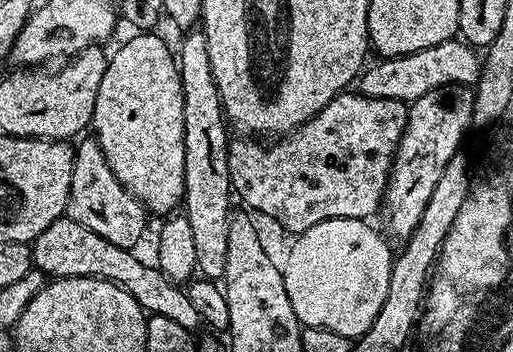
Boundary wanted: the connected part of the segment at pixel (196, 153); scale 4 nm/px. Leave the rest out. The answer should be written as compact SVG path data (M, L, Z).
M194 28L182 42L182 47L177 47L176 61L178 75L182 81L182 95L184 96L184 196L182 206L192 228L192 236L196 247L197 273L203 278L218 280L226 273L228 260L228 228L230 227L230 198L232 187L230 185L230 169L228 168L228 152L230 142L226 138L228 123L222 113L222 97L216 88L216 80L212 76L212 60L208 60L208 40L206 31Z

